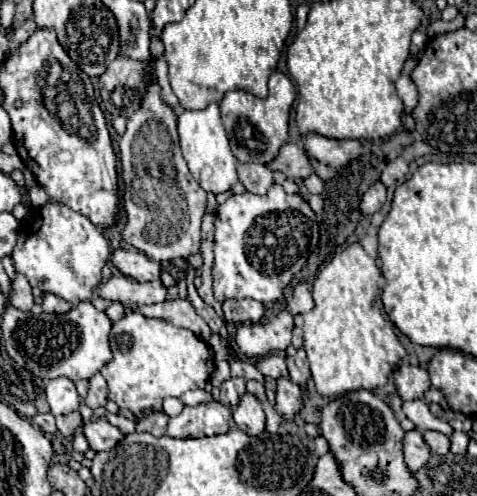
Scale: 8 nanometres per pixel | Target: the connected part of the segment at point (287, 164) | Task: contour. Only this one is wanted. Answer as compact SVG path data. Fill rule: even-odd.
M286 142L278 156L268 162L268 168L272 172L284 172L288 178L306 178L312 174L312 166L310 166L310 158L306 156L302 144L292 144L292 142Z

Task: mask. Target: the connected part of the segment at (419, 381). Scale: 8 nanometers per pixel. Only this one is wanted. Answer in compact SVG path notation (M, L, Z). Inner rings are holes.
M400 364L398 368L394 368L394 382L402 400L424 398L424 392L430 388L428 372L412 364Z

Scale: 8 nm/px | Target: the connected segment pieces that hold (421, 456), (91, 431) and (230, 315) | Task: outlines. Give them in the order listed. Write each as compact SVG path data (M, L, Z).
M418 430L406 432L402 444L404 444L404 462L412 472L422 468L430 458L430 448Z
M98 418L94 422L84 424L84 436L90 442L92 450L112 450L116 442L124 438L124 432L116 426L112 426L106 418Z
M252 298L226 300L226 302L222 302L222 310L224 310L226 320L236 322L236 324L258 322L264 316L264 306Z

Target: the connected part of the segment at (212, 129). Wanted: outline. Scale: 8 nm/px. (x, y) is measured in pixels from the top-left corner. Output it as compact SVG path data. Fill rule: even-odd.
M212 102L204 110L180 110L178 112L178 134L180 134L180 150L182 156L196 178L196 182L206 190L214 194L228 192L232 184L238 180L236 176L236 156L232 156L228 136L224 132L222 120L220 120L220 108L216 102Z

